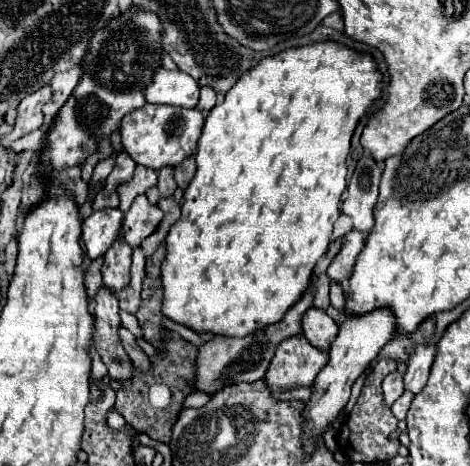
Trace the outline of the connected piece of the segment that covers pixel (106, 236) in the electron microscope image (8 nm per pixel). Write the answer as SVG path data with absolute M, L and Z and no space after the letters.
M100 209L92 211L92 215L84 219L82 241L90 259L102 257L102 253L106 253L106 249L116 241L120 235L122 217L124 213L120 209Z

